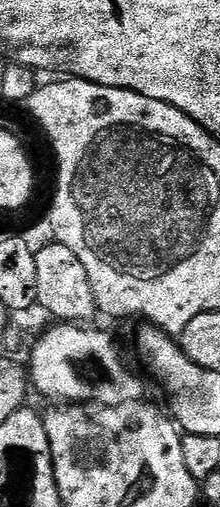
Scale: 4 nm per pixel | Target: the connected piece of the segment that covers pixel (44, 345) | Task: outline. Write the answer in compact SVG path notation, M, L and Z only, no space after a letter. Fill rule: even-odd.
M57 322L37 340L33 357L27 360L31 384L53 402L96 404L117 410L146 399L145 384L129 369L119 345L109 332L68 322Z

